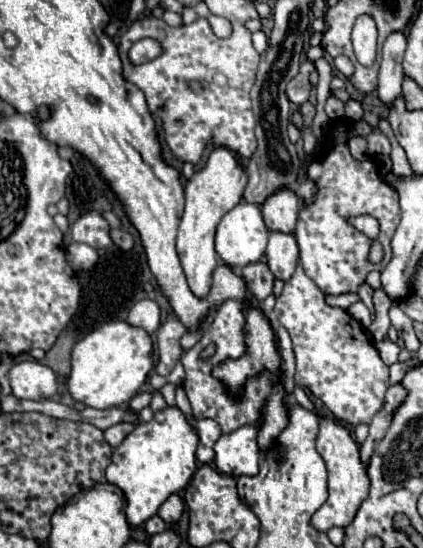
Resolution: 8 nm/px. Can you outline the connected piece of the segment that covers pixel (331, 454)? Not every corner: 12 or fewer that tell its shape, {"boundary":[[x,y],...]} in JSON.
{"boundary":[[320,418],[316,448],[328,468],[328,500],[310,524],[346,528],[370,486],[358,444]]}

